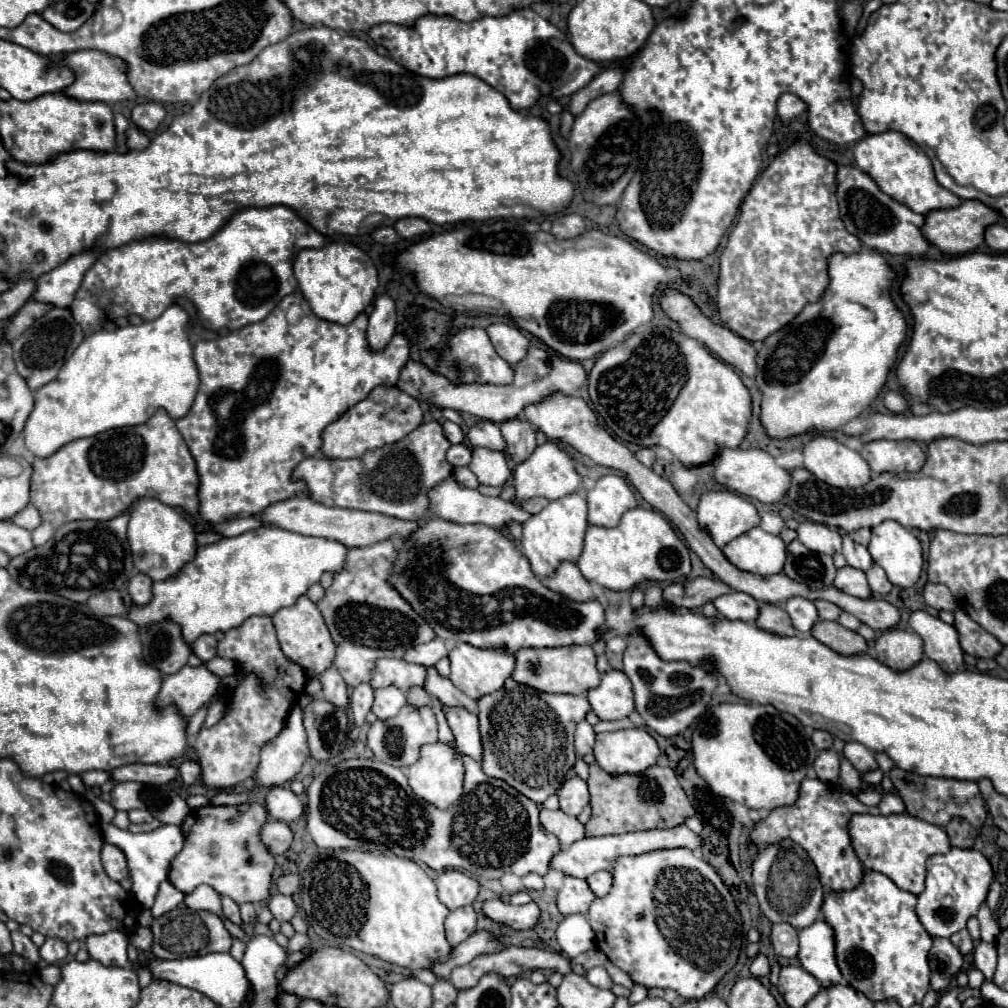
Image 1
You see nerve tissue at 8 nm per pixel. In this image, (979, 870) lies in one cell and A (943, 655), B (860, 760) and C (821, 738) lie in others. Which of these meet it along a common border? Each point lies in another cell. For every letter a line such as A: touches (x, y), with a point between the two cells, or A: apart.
A: apart
B: apart
C: apart

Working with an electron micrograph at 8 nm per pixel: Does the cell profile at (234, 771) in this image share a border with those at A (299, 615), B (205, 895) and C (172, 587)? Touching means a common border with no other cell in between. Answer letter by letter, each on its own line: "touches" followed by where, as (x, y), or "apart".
A: touches (280, 647)
B: apart
C: touches (246, 619)

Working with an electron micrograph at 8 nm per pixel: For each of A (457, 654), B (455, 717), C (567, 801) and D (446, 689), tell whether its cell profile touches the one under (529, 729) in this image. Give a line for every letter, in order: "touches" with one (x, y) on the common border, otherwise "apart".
A: touches (495, 690)
B: touches (480, 737)
C: touches (564, 782)
D: touches (476, 706)

